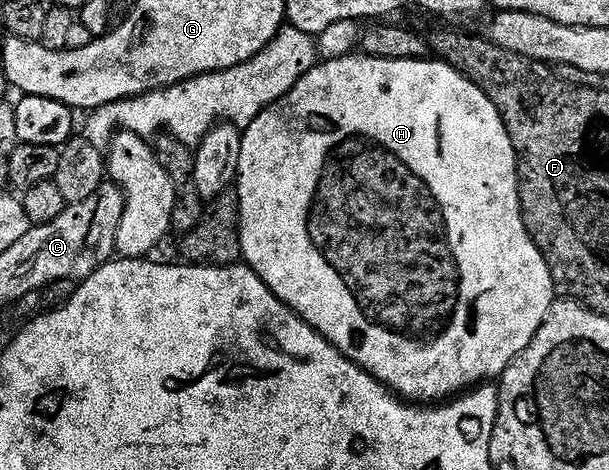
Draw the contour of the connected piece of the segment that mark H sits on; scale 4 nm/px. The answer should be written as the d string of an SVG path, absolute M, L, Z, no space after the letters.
M362 53L348 55L346 59L328 59L320 62L285 97L281 97L273 105L265 108L243 131L241 141L241 157L239 158L239 174L237 190L239 193L239 240L243 250L242 262L265 281L265 285L291 311L296 311L308 325L321 337L325 337L342 355L349 357L361 369L368 371L379 383L384 383L388 391L394 393L400 400L410 401L416 405L431 405L436 401L447 401L458 397L488 381L495 381L502 376L503 371L519 354L533 341L537 329L545 321L549 309L555 304L557 292L555 282L551 280L549 265L545 257L537 249L537 245L529 237L525 229L523 212L517 209L517 160L515 150L509 145L507 130L499 110L485 97L483 90L473 81L469 81L461 73L457 73L448 63L426 59L372 59Z

